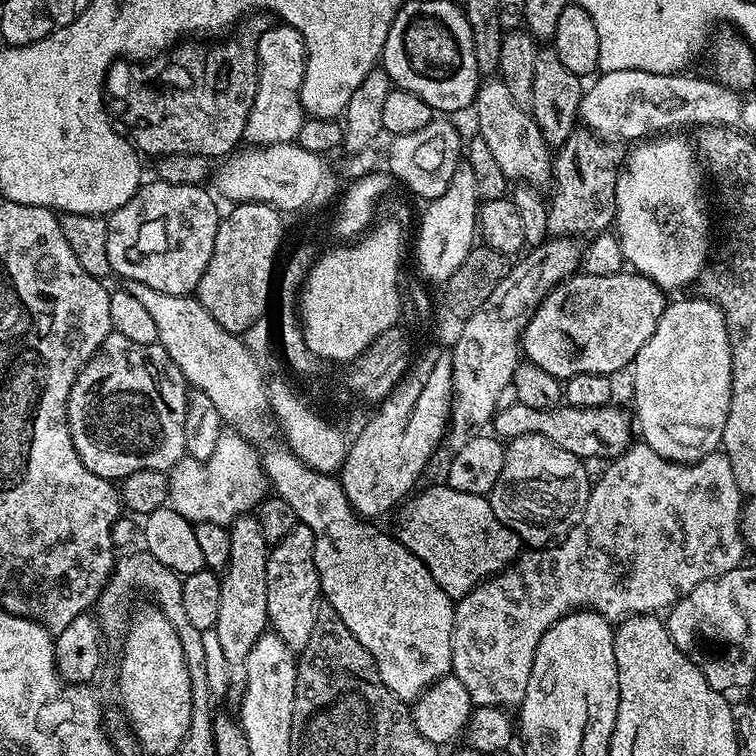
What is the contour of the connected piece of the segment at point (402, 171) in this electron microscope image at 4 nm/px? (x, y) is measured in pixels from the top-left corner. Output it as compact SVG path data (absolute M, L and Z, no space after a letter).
M433 118L422 130L414 130L414 134L402 134L391 141L388 148L387 171L391 172L395 179L405 184L416 196L421 196L424 202L431 202L446 194L446 186L454 174L454 170L462 163L462 140L460 144L460 132L451 124L448 118Z

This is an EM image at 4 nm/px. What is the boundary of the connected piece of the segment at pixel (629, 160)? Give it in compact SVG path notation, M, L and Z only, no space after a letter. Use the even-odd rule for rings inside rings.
M660 134L637 143L633 147L636 149L629 156L627 153L616 183L614 232L620 237L625 261L635 271L641 272L665 290L684 288L687 284L695 285L710 259L708 200L704 197L705 177L702 175L702 164L693 143L678 135L680 134Z

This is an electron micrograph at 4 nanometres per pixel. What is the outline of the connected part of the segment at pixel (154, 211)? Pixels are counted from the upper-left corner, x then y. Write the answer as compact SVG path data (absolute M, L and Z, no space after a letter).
M158 179L148 183L141 183L134 196L107 217L106 254L110 258L112 272L124 276L125 281L142 282L142 286L150 286L150 290L162 290L162 294L186 296L195 293L210 262L214 238L222 219L221 213L216 213L213 193L208 193L207 187L199 184L171 184Z

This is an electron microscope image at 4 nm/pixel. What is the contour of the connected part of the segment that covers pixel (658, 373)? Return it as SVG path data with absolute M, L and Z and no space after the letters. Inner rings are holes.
M701 296L694 298L686 298L667 303L662 314L662 318L658 320L658 326L655 327L654 334L647 339L646 345L642 346L632 363L632 396L634 398L634 418L636 426L643 443L650 446L650 450L654 450L654 454L662 454L662 458L672 460L676 464L695 464L704 456L717 451L717 448L723 443L726 419L729 414L730 400L732 398L732 382L733 382L733 358L729 344L729 332L726 330L725 316L715 303L706 300Z

